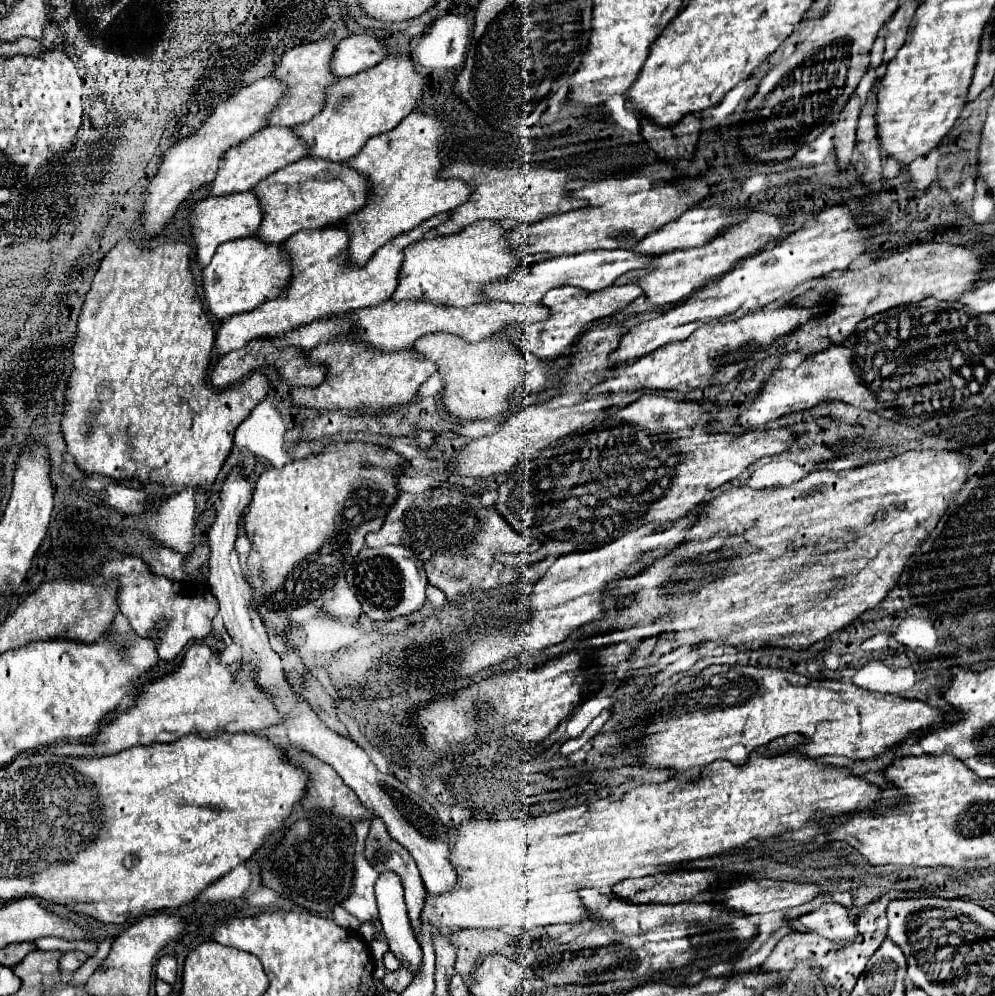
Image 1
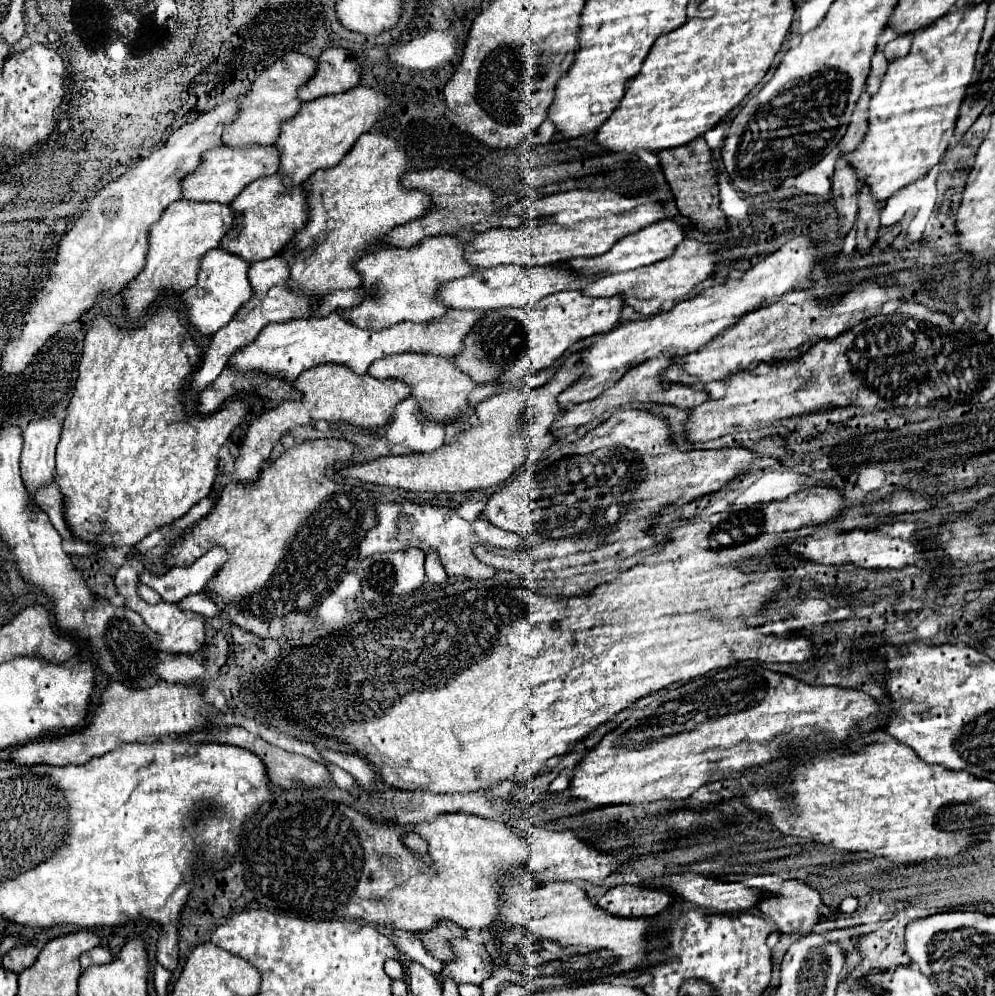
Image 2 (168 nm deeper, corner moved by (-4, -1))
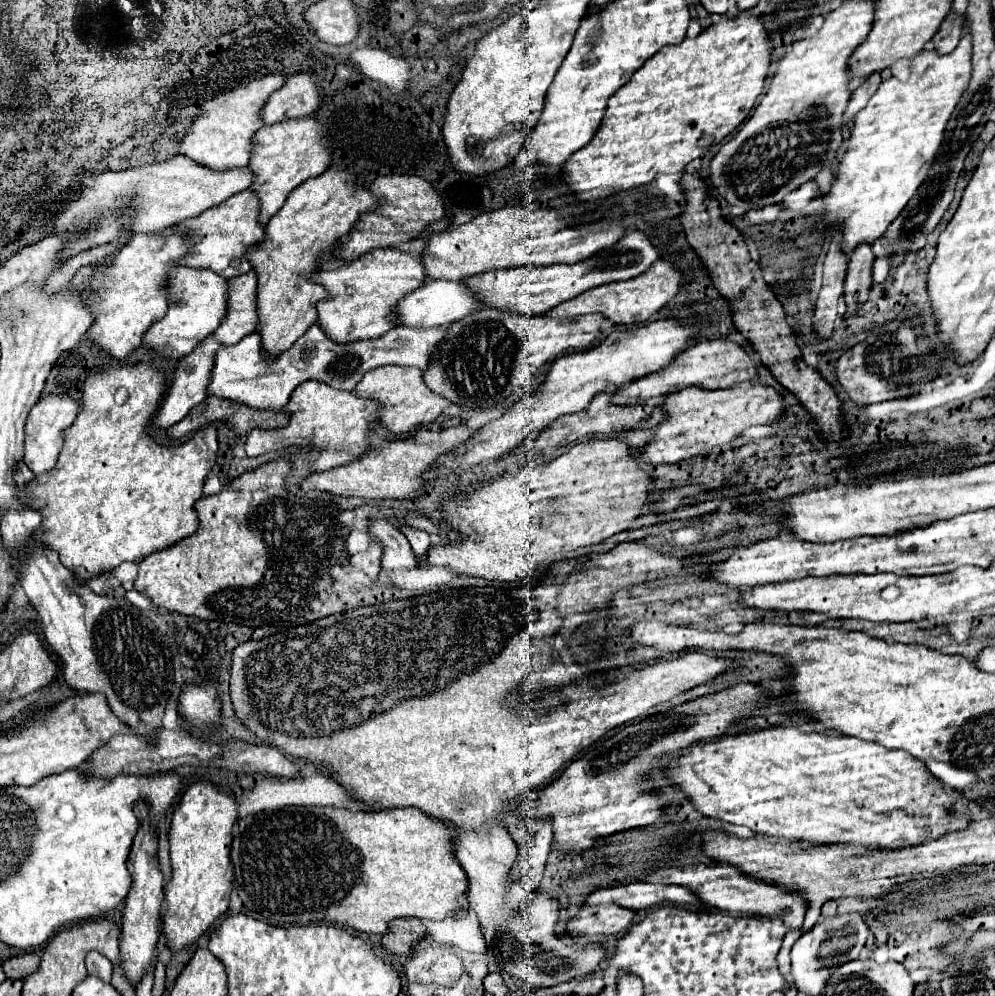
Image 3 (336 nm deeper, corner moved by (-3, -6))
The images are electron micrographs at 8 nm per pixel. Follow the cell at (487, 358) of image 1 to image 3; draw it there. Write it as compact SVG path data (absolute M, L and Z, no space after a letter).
M380 366L364 374L362 382L354 388L354 394L366 400L374 400L378 404L378 422L386 426L386 430L394 434L406 434L418 424L434 422L450 402L432 394L422 380L422 372L418 368L404 366Z

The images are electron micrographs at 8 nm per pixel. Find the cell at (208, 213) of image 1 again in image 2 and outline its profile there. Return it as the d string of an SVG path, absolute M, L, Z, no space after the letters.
M175 201L165 209L161 221L149 231L149 257L143 273L139 273L125 289L123 303L131 319L137 319L159 295L161 289L187 291L195 285L201 269L201 259L209 249L215 249L221 239L237 223L237 213L231 205L205 201Z

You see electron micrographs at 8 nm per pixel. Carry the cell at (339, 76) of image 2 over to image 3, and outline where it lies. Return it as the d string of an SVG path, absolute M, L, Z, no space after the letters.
M296 74L286 78L280 90L270 94L262 106L260 116L266 126L272 126L290 118L310 116L316 106L320 106L320 94L318 86L312 80L312 74Z

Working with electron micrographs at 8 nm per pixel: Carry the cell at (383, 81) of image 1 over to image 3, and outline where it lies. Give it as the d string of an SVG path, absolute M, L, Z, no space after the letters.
M312 116L290 122L278 122L276 126L264 126L262 130L258 130L252 138L252 156L248 162L248 168L254 174L250 190L260 200L258 220L266 226L296 186L300 186L308 178L320 176L328 166L330 150L324 142L322 126L316 124Z

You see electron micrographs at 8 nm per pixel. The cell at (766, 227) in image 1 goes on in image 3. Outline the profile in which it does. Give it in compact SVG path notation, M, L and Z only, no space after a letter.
M658 260L644 274L640 274L632 280L610 282L610 284L602 284L592 290L586 290L586 292L578 294L576 298L566 300L566 302L558 304L556 308L548 310L544 316L574 318L574 316L582 316L582 314L600 312L606 320L610 320L614 324L640 324L640 322L646 322L652 314L656 314L680 290L680 284L682 284L682 272L676 270L666 260Z

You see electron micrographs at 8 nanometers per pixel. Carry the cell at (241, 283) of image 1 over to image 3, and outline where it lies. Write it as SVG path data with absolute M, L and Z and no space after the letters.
M176 268L168 274L166 282L168 310L162 320L154 322L148 334L142 336L142 346L156 352L166 360L178 360L190 354L196 344L200 344L208 334L212 334L224 314L226 314L226 278L212 274L212 270L192 270L192 268Z

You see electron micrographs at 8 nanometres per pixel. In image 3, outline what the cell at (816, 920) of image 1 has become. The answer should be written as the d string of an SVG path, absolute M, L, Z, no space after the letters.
M686 864L686 866L670 866L670 868L660 868L648 876L642 878L644 882L654 882L654 884L678 884L686 886L692 894L700 898L700 902L728 910L728 912L740 912L740 914L758 914L758 916L770 916L770 918L780 918L788 928L802 926L804 914L806 914L806 904L800 894L788 894L780 886L772 886L766 882L756 882L754 878L746 878L738 870L732 870L732 866L722 866L722 864Z

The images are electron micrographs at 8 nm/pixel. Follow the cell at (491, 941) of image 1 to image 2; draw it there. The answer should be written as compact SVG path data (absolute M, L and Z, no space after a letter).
M443 921L441 925L437 925L437 929L431 929L427 933L421 933L421 937L425 937L425 947L433 953L433 957L441 959L443 963L449 963L455 959L455 951L451 947L453 939L465 937L465 929L459 927L453 921Z

